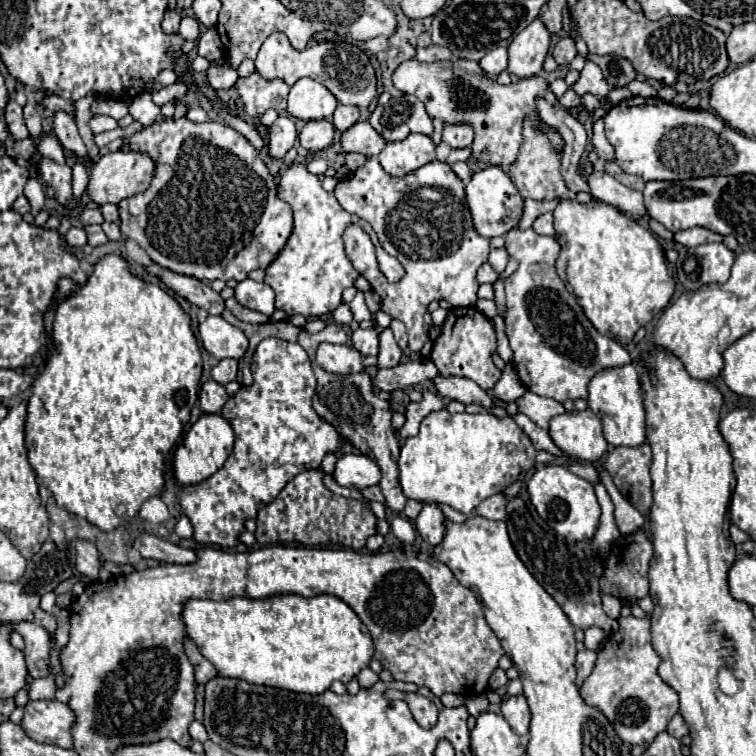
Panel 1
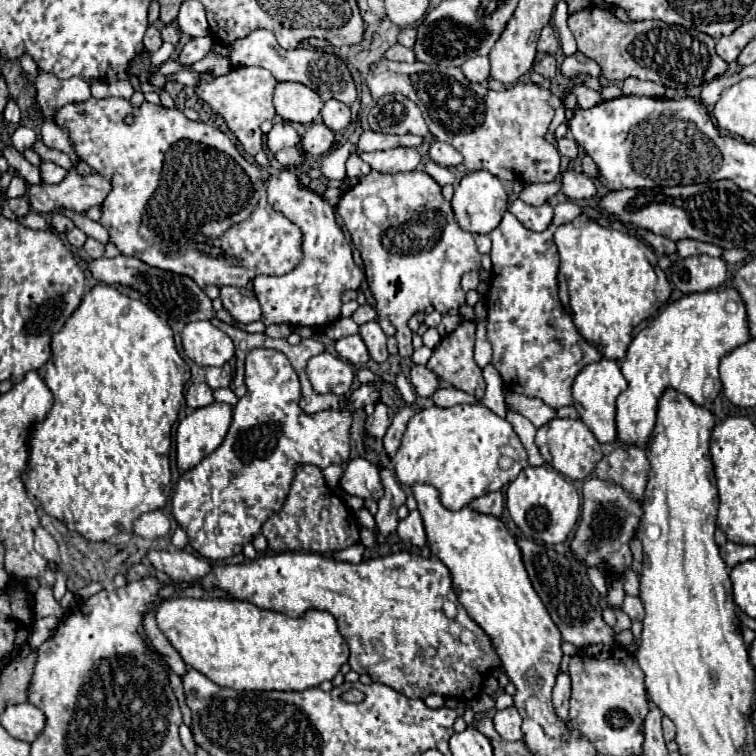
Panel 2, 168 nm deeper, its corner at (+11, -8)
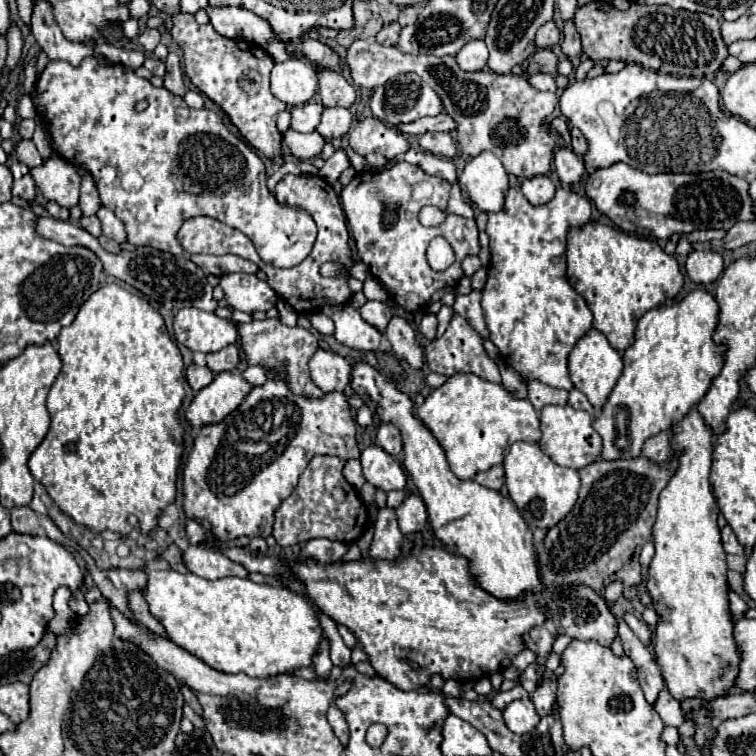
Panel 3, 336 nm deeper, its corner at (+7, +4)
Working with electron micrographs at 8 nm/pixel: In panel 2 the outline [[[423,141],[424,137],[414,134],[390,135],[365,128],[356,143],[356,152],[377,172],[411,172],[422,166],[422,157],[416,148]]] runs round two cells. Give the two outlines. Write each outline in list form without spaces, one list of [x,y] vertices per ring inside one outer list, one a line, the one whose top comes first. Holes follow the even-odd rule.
[[[365,128],[356,143],[356,152],[376,152],[397,147],[413,147],[423,145],[424,137],[414,134],[390,135],[381,132],[372,132]]]
[[[397,147],[376,152],[357,152],[372,170],[383,174],[411,172],[421,168],[422,157],[413,147]]]

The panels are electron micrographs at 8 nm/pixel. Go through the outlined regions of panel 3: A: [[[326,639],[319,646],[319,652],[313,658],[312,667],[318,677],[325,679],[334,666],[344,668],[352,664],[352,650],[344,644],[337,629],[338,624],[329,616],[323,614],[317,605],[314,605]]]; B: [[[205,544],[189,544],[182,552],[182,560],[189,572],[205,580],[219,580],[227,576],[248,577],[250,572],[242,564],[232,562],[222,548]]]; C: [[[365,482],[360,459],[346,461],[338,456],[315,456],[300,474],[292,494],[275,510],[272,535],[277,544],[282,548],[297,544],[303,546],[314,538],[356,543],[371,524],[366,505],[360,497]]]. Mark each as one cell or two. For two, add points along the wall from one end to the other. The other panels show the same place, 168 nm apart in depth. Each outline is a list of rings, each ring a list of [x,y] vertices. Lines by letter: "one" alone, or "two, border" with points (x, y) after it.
A: two, border (327, 638), (329, 659), (334, 665)
B: one
C: two, border (345, 460), (341, 470), (342, 475), (359, 491)

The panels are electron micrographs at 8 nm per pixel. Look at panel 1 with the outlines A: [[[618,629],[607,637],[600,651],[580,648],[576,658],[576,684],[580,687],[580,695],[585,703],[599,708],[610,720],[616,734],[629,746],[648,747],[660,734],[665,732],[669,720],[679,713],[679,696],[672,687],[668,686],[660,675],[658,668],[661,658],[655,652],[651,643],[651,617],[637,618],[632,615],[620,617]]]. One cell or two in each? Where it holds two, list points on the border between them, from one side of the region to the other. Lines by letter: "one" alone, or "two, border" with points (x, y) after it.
A: two, border (597, 651), (595, 663), (580, 687)

